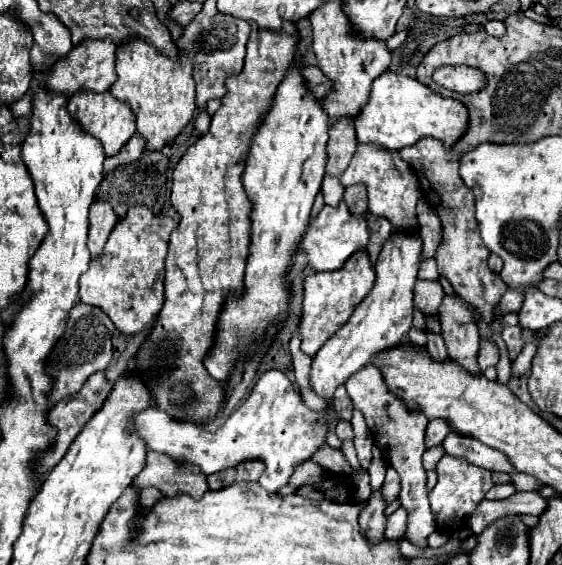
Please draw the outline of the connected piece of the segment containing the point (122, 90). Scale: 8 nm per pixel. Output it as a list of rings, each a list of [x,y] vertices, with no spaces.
[[[128,40],[124,48],[116,50],[116,72],[118,80],[110,88],[112,96],[128,102],[134,110],[136,128],[146,138],[146,150],[162,150],[194,116],[196,90],[192,80],[192,60],[180,52],[180,60],[174,62],[168,56],[160,56],[156,46],[146,40]]]

